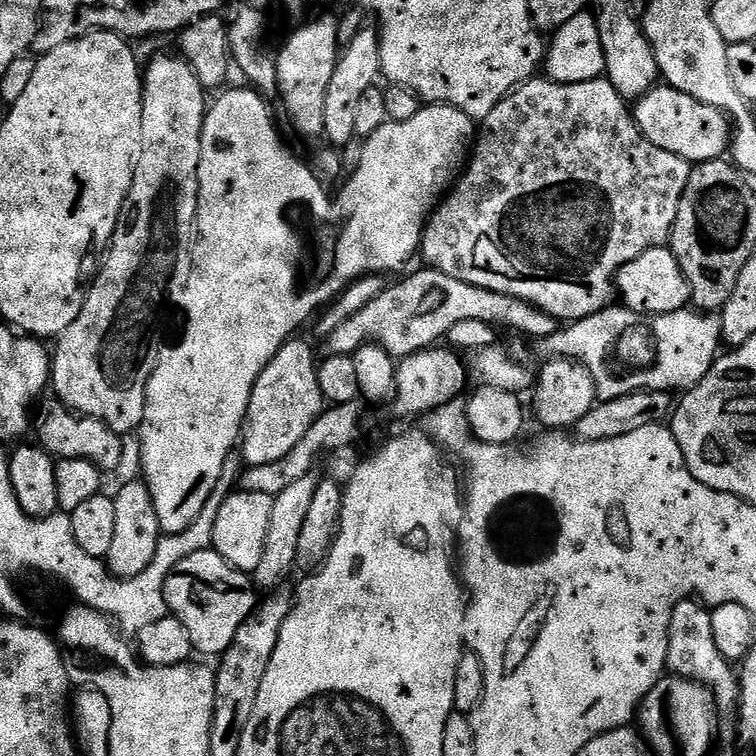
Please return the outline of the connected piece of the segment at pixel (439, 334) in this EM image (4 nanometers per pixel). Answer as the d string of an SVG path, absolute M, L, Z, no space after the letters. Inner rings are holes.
M424 266L421 272L405 278L401 284L389 283L383 292L373 295L351 316L341 319L340 325L328 336L327 355L351 356L367 344L383 344L393 358L413 356L439 345L458 322L477 319L493 326L510 326L532 338L543 340L560 329L560 322L534 307L527 300L479 288L450 278L435 266Z

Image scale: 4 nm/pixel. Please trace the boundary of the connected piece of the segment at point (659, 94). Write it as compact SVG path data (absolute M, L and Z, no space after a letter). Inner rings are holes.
M657 86L651 88L634 104L636 124L654 146L670 150L689 162L721 159L729 151L734 136L734 124L727 112L695 100L677 88Z

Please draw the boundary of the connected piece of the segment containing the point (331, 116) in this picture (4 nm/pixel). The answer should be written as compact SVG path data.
M364 26L352 42L343 45L336 61L334 78L330 78L330 86L326 90L323 139L332 143L329 145L340 146L336 144L348 144L357 139L358 102L362 102L362 94L366 94L366 90L373 87L381 76L380 37L375 27Z

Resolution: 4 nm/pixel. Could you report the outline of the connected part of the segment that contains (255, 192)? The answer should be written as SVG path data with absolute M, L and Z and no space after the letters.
M251 87L232 88L221 91L216 101L211 101L210 107L204 114L204 129L200 135L202 150L200 151L200 169L198 170L198 206L196 207L196 245L192 248L192 269L188 272L188 281L184 284L184 293L180 296L180 304L184 307L184 316L188 325L184 328L184 337L180 344L168 348L156 357L156 369L150 374L146 386L144 399L144 417L138 429L140 436L140 464L144 467L143 483L148 485L150 498L154 502L154 510L158 514L160 531L165 536L182 534L187 527L202 514L206 500L211 491L218 485L218 478L222 475L222 468L226 463L227 455L241 443L243 420L246 418L247 407L250 406L251 392L259 375L267 364L278 354L284 343L293 339L296 332L324 303L335 301L341 295L336 288L316 288L320 284L320 276L324 272L300 272L300 264L304 264L304 244L300 244L300 232L288 224L288 220L296 220L296 212L288 212L292 208L292 192L312 192L312 180L308 180L313 171L307 163L296 168L280 148L285 144L282 136L276 133L276 124L272 121L272 112L268 109L269 101L261 93Z

